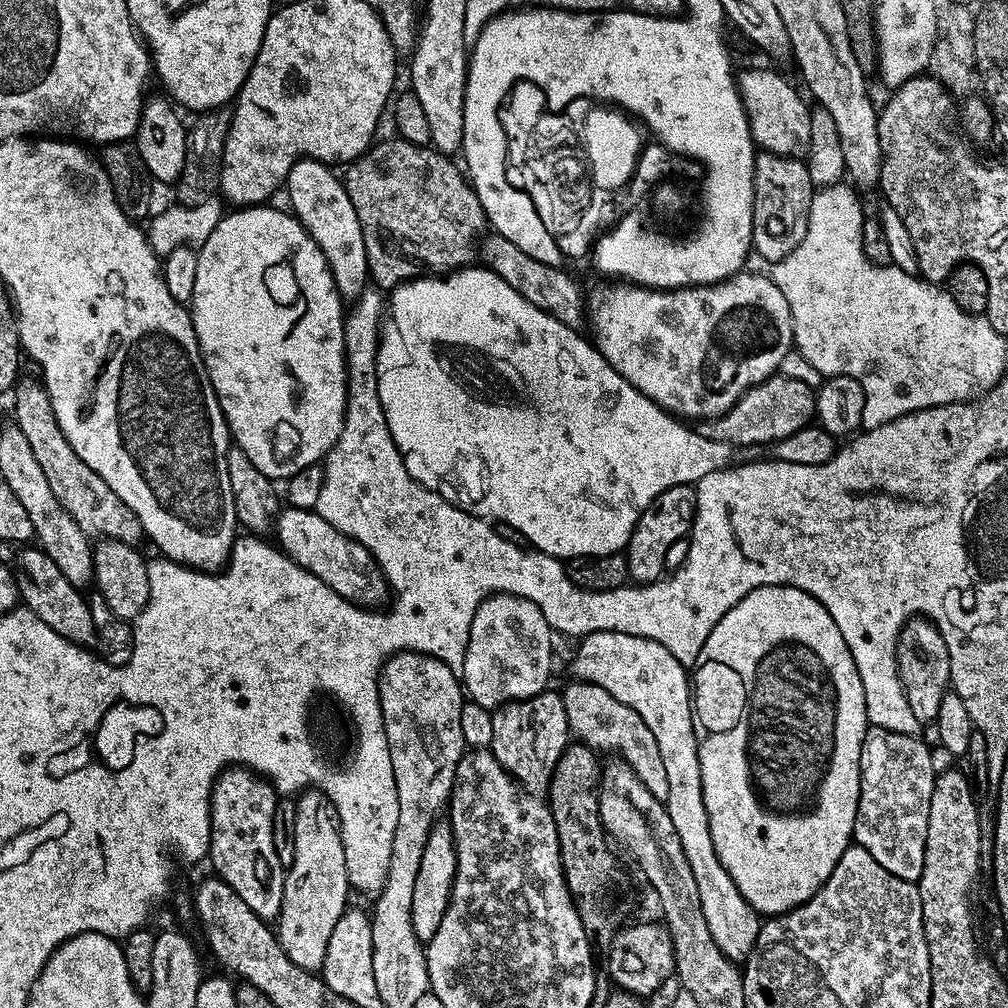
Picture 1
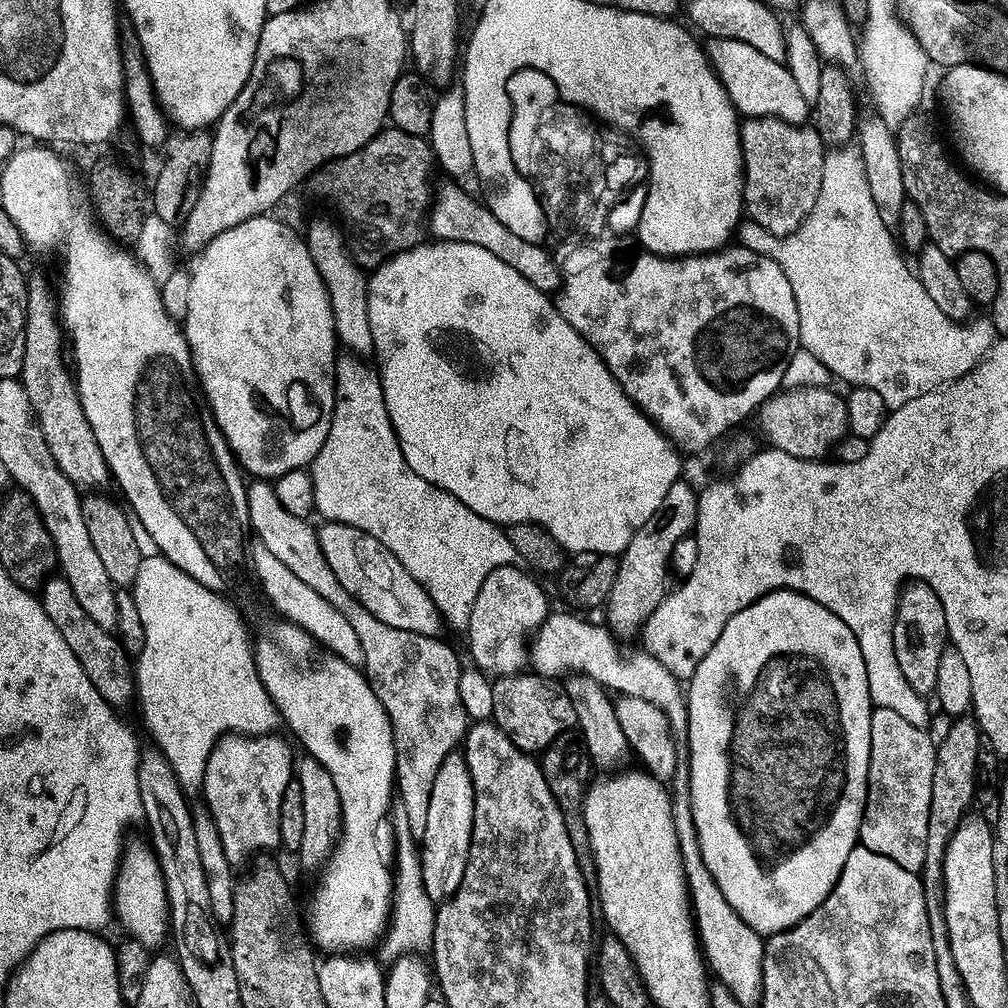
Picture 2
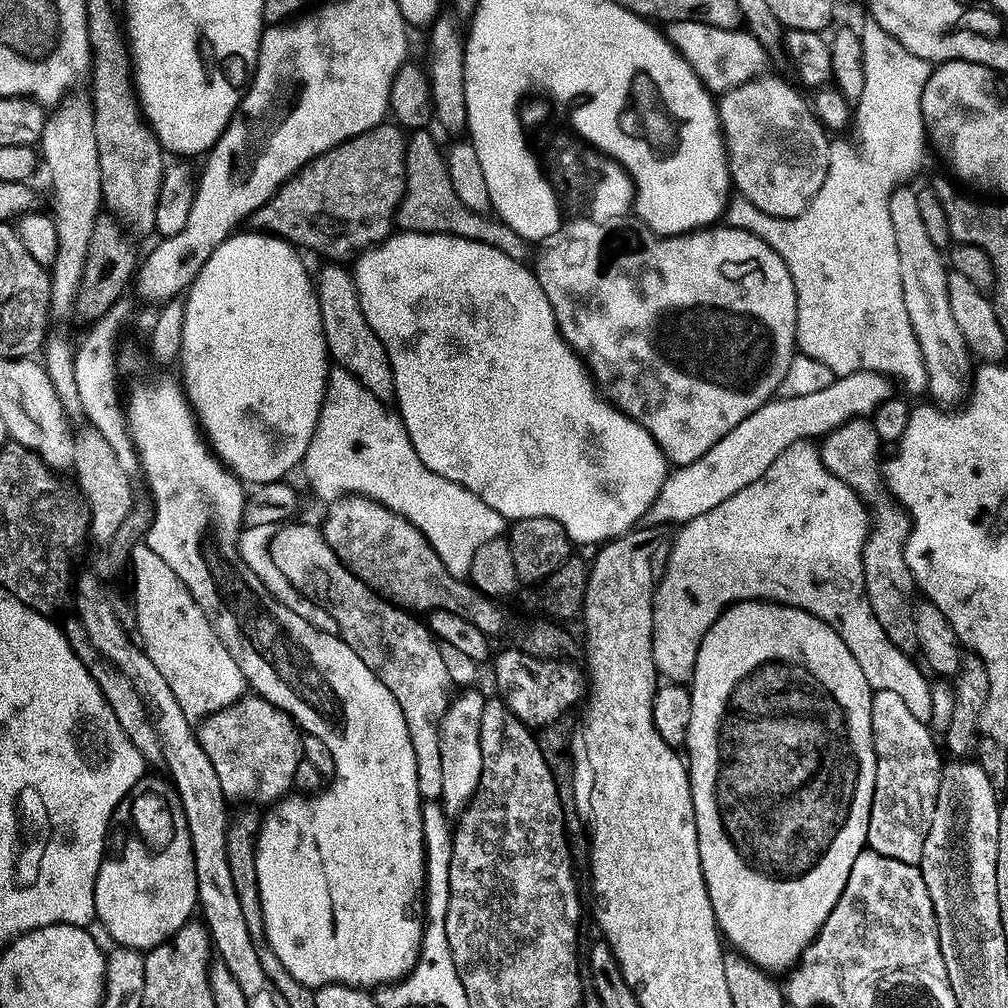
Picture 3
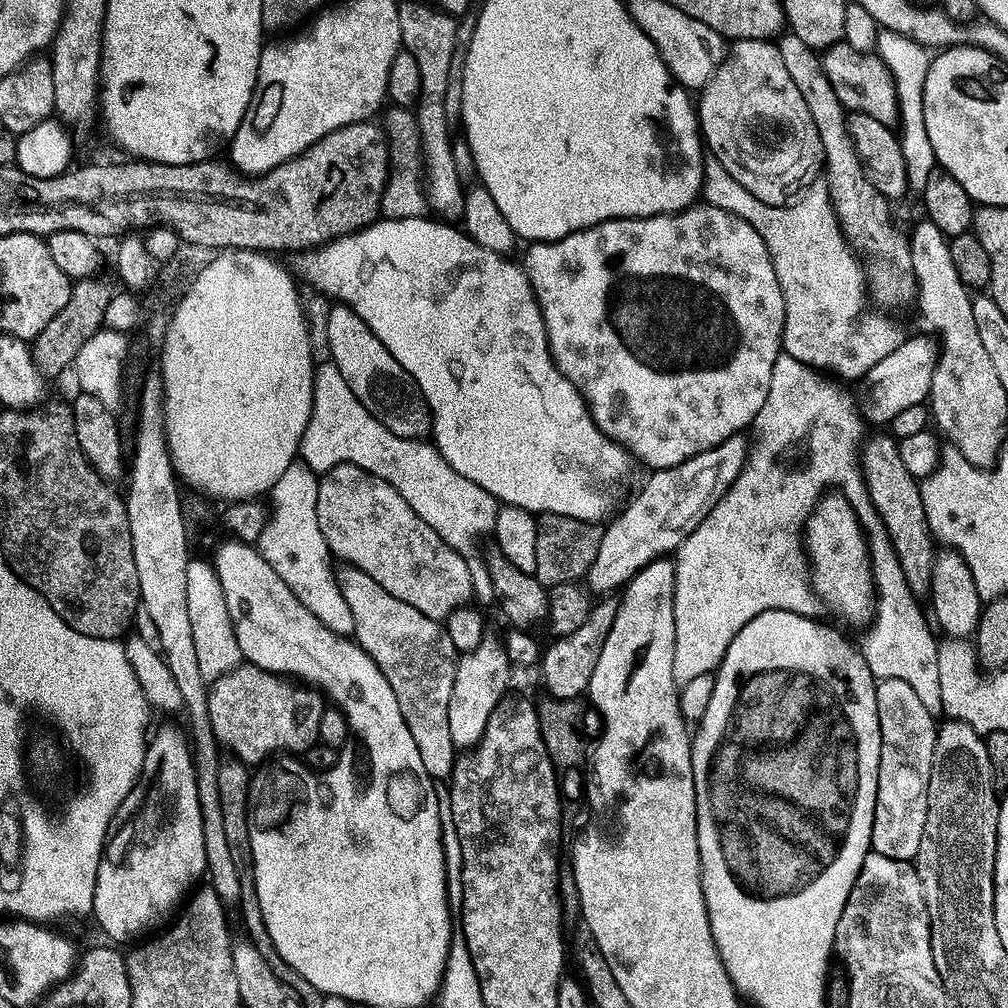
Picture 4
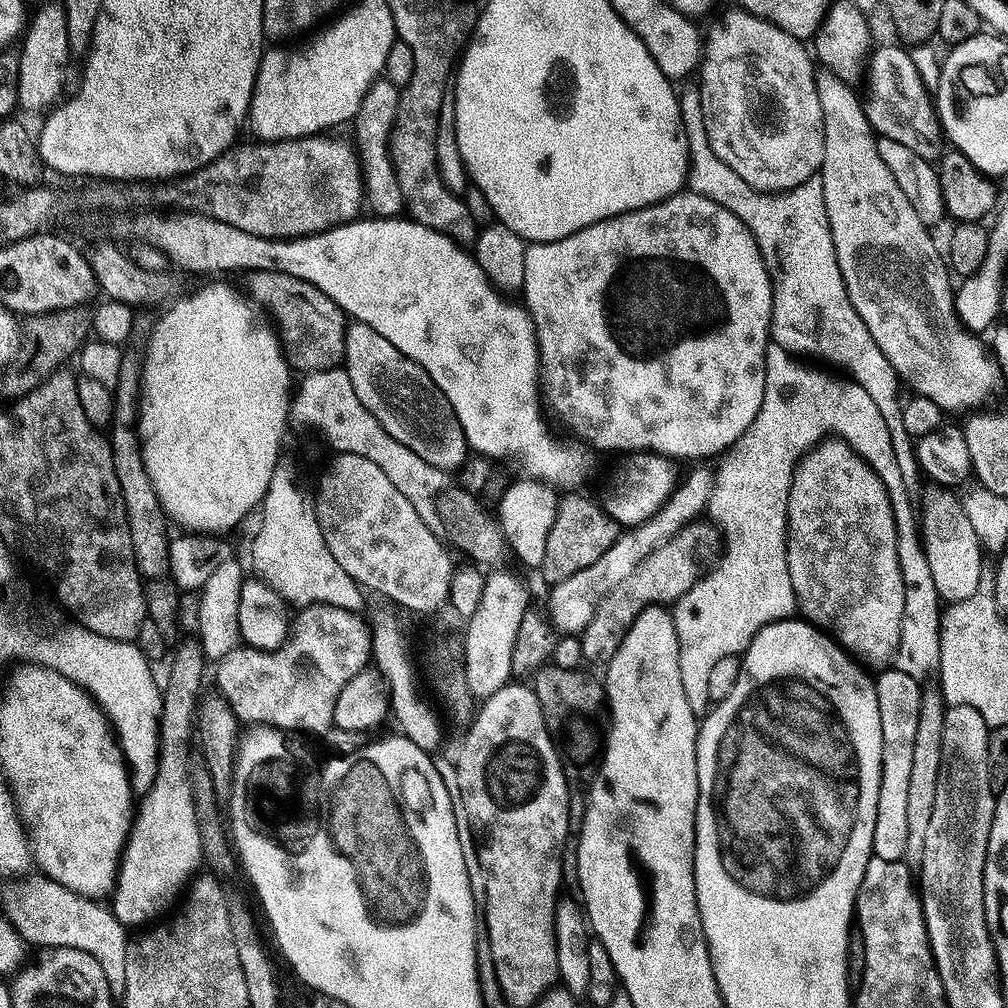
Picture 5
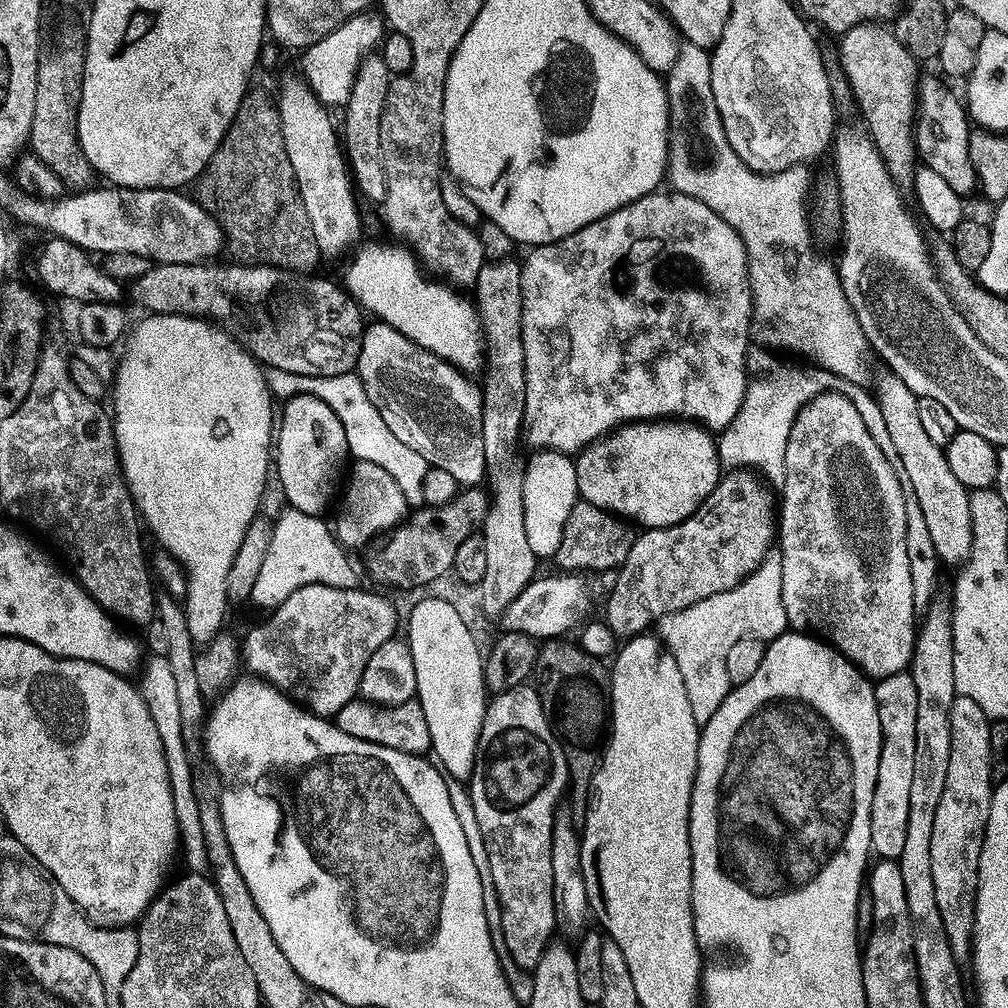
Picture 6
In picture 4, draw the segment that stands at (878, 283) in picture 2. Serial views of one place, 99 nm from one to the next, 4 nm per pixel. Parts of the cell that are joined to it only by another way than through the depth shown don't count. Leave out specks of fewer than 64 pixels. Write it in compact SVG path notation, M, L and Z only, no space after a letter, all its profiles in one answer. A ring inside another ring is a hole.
M708 158L704 162L704 187L702 200L705 204L713 204L754 226L758 230L758 238L766 242L766 250L770 254L770 262L774 266L774 274L778 278L778 286L784 299L784 339L783 351L790 353L798 362L808 364L811 368L823 370L825 373L837 372L848 380L859 381L886 354L890 354L902 343L902 335L884 316L871 316L864 309L866 301L866 281L863 267L848 247L844 232L836 220L836 211L832 208L832 200L828 197L827 179L818 178L805 188L795 202L767 204L758 202L742 182L734 182L730 174L722 166L722 162Z

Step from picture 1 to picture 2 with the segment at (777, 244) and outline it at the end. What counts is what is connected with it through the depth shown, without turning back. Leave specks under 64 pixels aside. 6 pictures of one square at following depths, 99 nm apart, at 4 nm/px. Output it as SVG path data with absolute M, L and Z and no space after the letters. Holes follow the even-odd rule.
M754 116L745 119L740 126L740 149L744 155L744 202L747 219L775 236L789 236L802 226L802 222L814 210L814 202L822 186L826 145L812 126L791 124L777 116Z

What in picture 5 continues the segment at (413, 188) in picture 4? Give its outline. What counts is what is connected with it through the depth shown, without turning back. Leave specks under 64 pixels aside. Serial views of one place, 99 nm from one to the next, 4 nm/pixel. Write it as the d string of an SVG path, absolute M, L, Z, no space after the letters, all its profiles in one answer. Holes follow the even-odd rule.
M381 78L375 80L362 98L362 106L354 121L356 153L360 155L360 172L364 175L364 198L366 208L376 218L396 218L405 211L402 187L399 186L389 144L392 141L392 127L396 125L400 88L394 82Z

